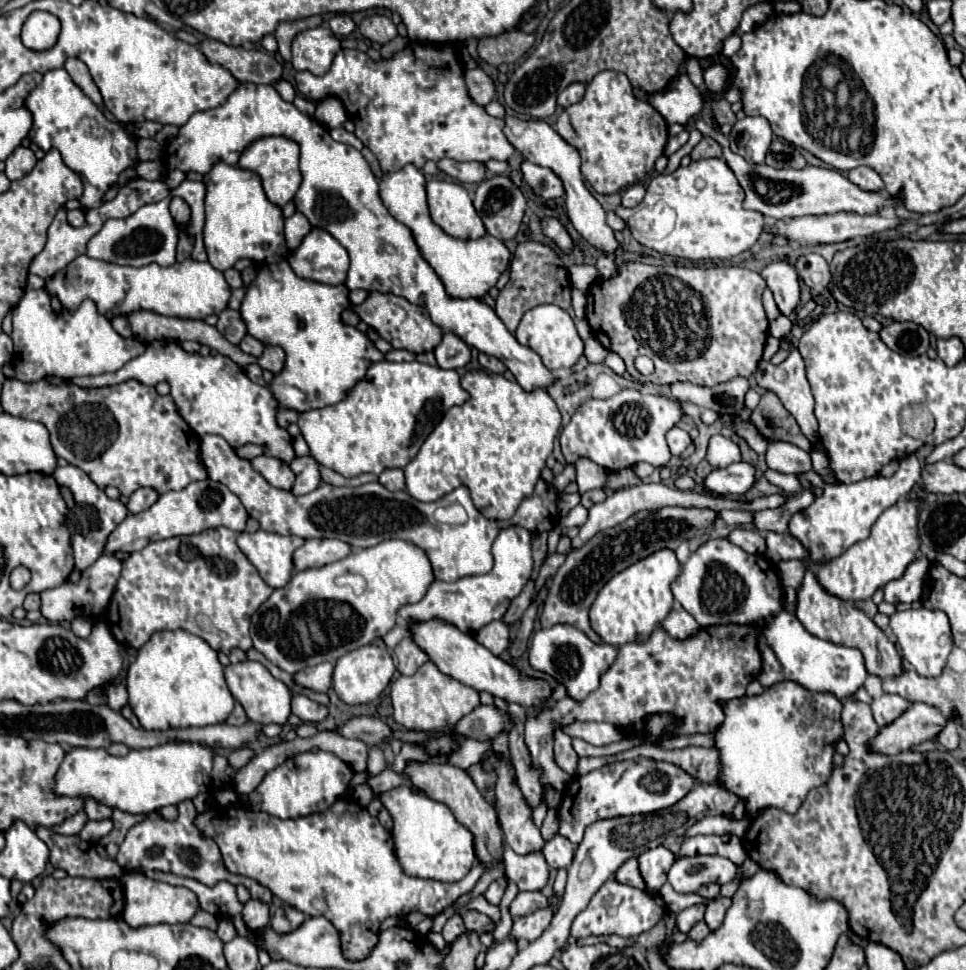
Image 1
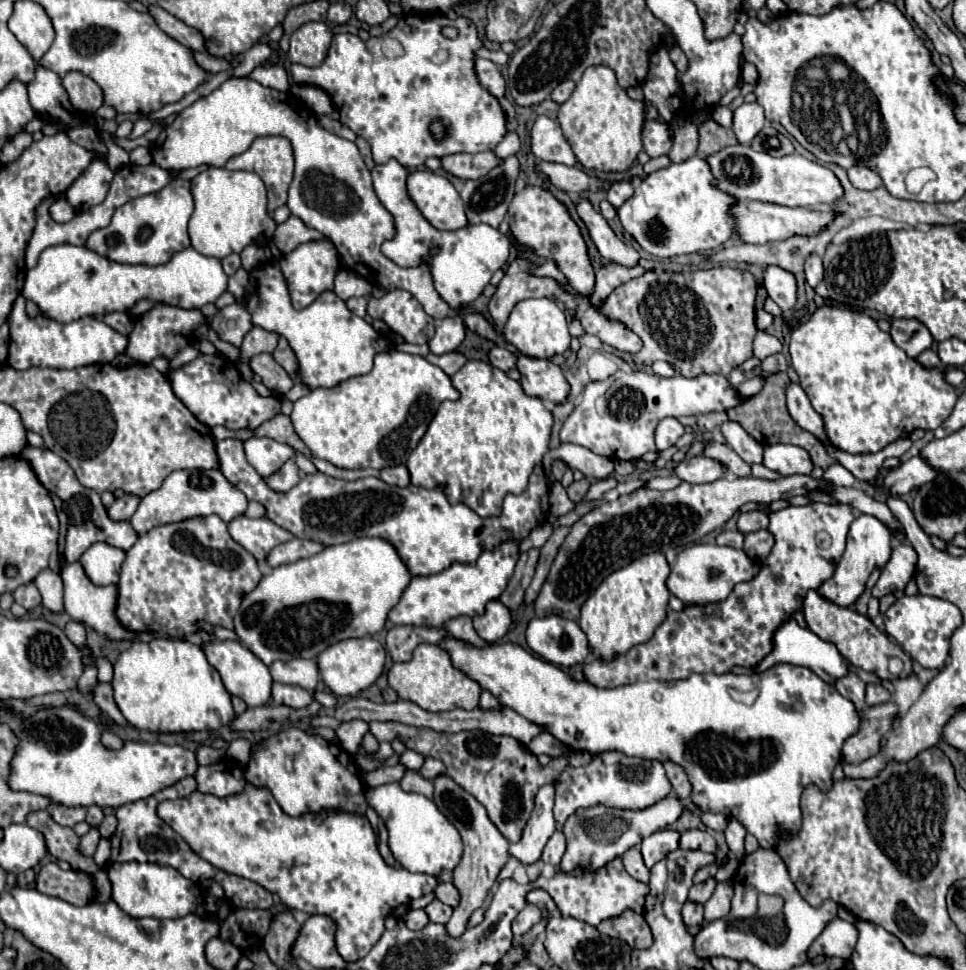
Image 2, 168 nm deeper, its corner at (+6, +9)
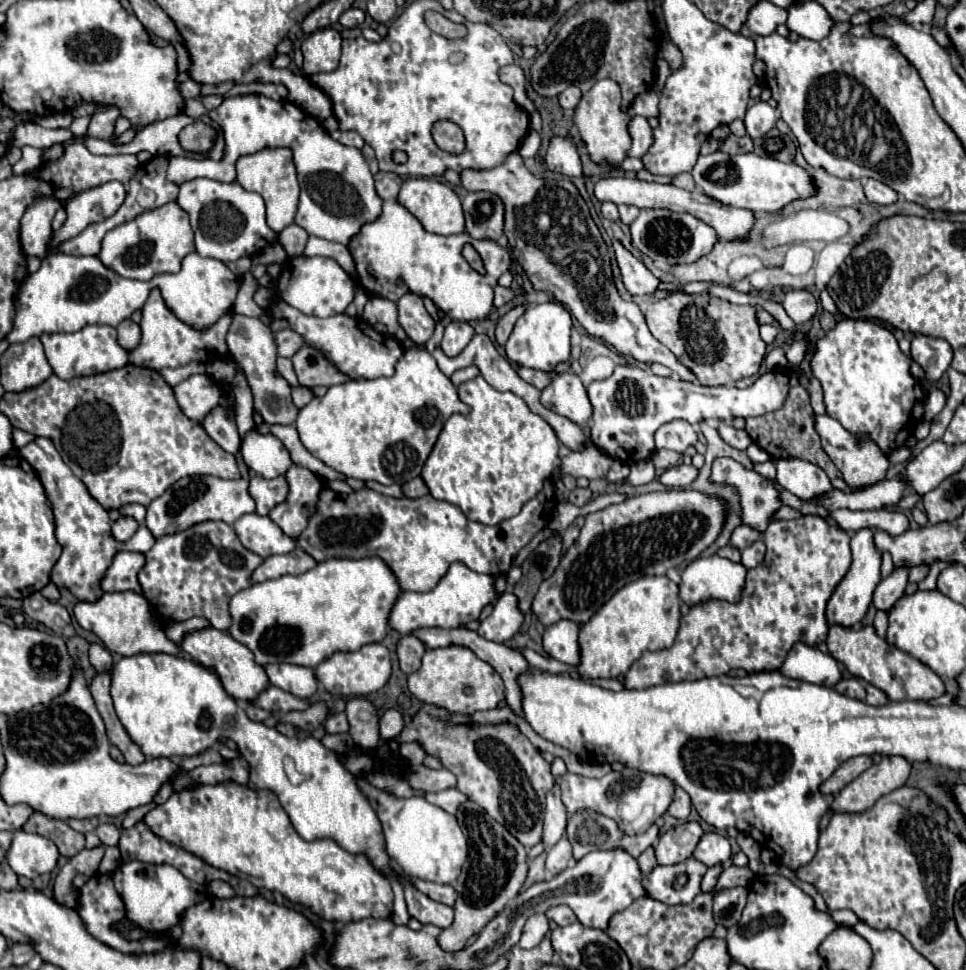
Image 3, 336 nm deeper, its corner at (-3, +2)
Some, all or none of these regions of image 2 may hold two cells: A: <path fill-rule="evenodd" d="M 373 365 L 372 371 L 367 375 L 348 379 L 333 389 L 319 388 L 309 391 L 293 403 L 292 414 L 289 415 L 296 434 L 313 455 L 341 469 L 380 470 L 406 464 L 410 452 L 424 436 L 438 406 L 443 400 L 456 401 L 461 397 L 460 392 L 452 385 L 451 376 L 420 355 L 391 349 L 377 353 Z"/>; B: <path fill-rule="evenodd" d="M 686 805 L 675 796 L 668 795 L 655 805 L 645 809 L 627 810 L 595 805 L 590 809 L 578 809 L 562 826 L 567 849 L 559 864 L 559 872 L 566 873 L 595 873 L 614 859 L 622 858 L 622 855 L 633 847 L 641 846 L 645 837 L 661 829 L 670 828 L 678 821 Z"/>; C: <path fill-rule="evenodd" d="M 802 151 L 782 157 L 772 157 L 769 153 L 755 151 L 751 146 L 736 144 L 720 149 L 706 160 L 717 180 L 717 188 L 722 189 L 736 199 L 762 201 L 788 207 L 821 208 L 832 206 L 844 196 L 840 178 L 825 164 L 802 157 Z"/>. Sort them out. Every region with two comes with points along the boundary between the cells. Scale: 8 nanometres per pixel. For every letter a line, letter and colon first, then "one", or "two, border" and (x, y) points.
A: one
B: one
C: one

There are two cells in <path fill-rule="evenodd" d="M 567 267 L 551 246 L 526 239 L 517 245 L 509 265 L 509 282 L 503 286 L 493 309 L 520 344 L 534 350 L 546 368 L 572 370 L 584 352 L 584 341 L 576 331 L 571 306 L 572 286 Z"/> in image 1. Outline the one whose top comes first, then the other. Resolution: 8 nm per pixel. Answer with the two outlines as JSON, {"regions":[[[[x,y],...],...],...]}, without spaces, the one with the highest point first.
{"regions":[[[[528,239],[517,245],[508,269],[509,282],[499,291],[493,309],[509,332],[515,333],[524,313],[541,304],[554,304],[562,310],[571,310],[573,287],[566,269],[559,252],[551,246]]],[[[541,304],[525,312],[515,337],[520,344],[534,350],[542,359],[544,366],[554,373],[558,373],[558,368],[572,370],[584,352],[584,341],[578,336],[572,312],[562,310],[554,304]]]]}

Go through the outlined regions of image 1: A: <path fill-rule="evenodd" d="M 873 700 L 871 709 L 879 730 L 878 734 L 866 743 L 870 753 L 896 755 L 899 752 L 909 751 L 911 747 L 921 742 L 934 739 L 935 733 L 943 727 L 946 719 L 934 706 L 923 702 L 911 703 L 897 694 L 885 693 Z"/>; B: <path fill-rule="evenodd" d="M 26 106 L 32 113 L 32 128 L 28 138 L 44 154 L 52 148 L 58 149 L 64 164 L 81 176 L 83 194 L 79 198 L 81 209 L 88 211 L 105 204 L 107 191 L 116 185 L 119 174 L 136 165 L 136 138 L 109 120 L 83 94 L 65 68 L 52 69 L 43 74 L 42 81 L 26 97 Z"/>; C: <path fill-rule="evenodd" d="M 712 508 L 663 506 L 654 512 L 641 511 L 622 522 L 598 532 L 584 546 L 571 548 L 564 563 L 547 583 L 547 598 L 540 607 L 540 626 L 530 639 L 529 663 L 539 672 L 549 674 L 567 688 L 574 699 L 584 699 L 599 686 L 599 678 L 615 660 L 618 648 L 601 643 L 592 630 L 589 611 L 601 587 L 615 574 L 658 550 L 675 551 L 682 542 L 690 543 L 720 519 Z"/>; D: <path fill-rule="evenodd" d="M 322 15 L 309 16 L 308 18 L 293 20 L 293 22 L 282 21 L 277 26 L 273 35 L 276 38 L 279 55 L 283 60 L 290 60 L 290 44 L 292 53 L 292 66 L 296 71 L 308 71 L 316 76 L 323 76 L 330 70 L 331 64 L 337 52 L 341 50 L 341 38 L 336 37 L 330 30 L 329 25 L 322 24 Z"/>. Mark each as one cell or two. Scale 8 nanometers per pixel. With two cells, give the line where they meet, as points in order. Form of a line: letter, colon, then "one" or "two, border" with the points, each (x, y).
A: two, border (911, 703), (901, 714), (879, 727)
B: one
C: two, border (538, 627), (549, 627), (555, 623), (569, 623), (581, 629), (593, 641), (600, 643)
D: two, border (322, 25), (302, 30), (293, 38), (291, 44)

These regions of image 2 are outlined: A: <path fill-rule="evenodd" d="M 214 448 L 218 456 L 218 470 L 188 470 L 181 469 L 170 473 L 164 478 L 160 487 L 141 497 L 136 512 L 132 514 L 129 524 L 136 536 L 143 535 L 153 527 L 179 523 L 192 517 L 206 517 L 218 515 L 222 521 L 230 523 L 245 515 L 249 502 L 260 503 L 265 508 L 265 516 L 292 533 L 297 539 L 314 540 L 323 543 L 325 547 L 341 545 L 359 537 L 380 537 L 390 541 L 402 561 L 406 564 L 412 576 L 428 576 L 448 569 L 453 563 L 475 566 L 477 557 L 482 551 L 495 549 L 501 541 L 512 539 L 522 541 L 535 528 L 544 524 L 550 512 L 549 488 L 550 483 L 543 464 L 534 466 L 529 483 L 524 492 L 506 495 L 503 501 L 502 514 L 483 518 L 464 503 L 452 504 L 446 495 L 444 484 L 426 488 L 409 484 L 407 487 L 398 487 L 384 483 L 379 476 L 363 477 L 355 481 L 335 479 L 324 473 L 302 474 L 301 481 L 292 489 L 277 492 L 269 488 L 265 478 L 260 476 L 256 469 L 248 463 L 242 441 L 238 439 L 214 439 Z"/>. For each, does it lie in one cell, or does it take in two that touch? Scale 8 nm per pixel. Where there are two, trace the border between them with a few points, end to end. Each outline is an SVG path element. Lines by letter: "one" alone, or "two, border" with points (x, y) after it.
A: two, border (218, 470), (233, 484), (249, 501)

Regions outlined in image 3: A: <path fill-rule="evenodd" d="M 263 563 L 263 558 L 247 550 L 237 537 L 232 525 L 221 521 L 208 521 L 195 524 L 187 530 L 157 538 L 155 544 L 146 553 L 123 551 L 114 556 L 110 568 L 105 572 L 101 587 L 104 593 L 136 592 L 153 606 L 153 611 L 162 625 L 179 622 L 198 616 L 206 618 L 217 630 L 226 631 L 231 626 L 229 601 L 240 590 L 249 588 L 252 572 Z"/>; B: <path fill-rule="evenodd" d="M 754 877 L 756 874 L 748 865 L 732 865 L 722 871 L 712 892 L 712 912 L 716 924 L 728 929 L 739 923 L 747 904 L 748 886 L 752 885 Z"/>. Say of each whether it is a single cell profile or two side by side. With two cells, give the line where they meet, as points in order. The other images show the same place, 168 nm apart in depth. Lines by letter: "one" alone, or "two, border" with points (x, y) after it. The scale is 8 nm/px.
A: two, border (144, 553), (144, 564), (137, 575), (142, 592)
B: two, border (747, 887), (726, 887), (713, 892)

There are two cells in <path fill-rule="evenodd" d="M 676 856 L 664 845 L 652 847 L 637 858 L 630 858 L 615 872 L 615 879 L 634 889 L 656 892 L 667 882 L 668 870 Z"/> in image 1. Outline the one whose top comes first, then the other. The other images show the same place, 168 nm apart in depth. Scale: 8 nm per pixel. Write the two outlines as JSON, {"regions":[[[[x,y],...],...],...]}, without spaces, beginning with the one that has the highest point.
{"regions":[[[[664,845],[652,847],[637,857],[640,874],[646,883],[647,891],[656,892],[667,882],[668,870],[677,860]]],[[[630,858],[615,872],[615,879],[622,884],[632,886],[634,889],[647,890],[646,883],[642,879],[637,858]]]]}

